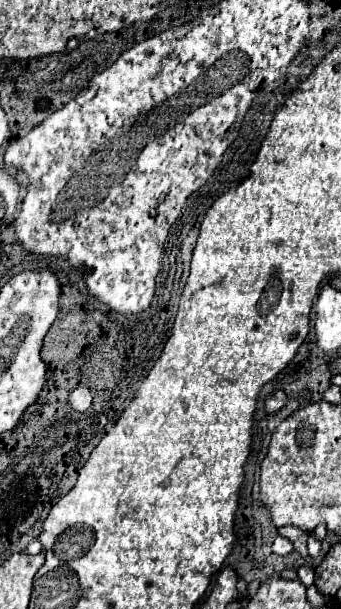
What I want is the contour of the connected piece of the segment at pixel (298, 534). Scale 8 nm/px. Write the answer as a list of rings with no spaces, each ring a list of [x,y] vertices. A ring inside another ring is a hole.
[[[282,526],[282,528],[278,528],[278,532],[280,532],[280,536],[286,536],[288,540],[292,540],[294,550],[302,558],[306,558],[308,562],[312,562],[312,556],[308,554],[308,532],[304,532],[300,528],[294,528],[294,526]]]

